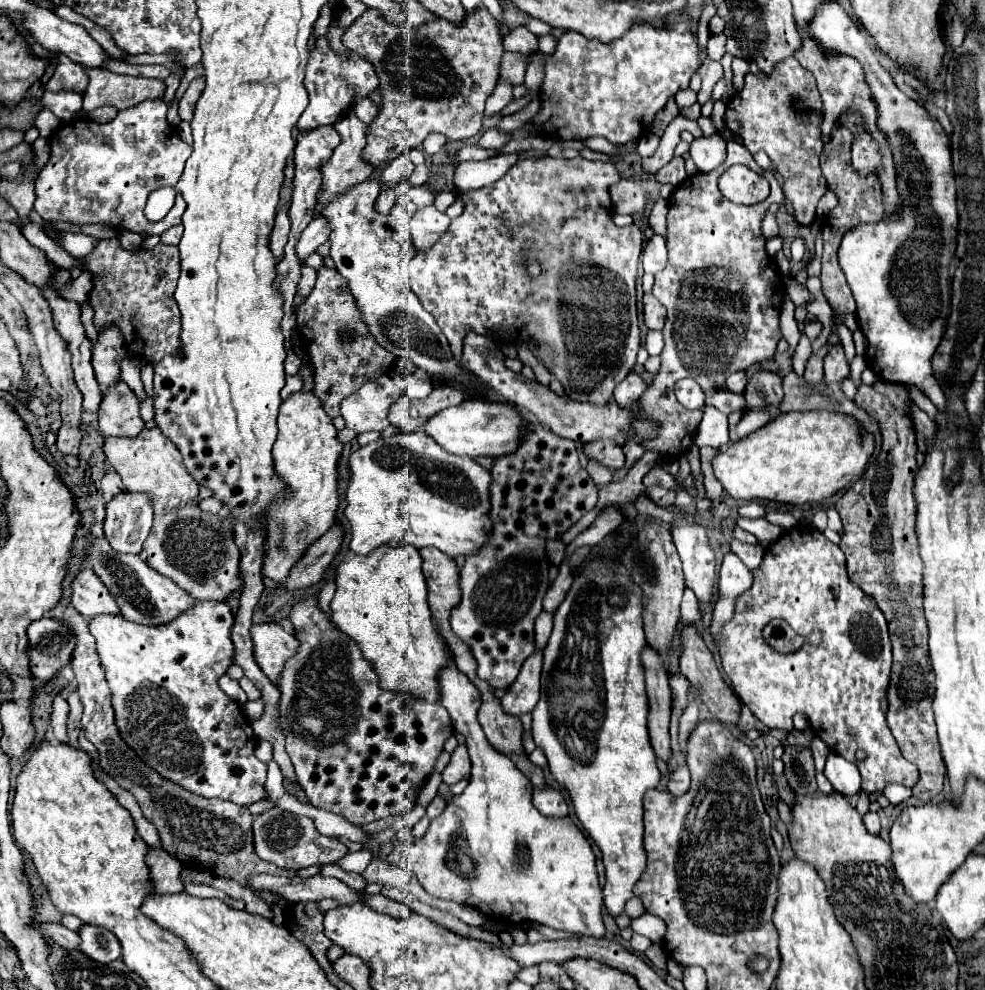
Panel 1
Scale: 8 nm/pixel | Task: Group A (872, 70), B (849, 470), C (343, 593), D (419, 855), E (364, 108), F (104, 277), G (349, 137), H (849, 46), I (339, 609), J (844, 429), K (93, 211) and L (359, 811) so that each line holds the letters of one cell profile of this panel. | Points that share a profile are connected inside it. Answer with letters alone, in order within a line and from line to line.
A H
B J
C I
D
E
F
G
K
L

